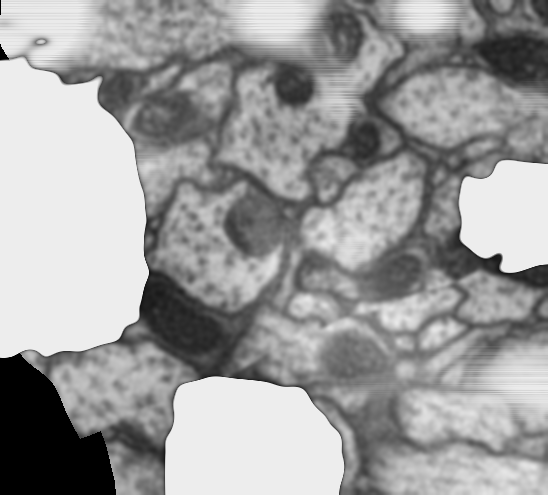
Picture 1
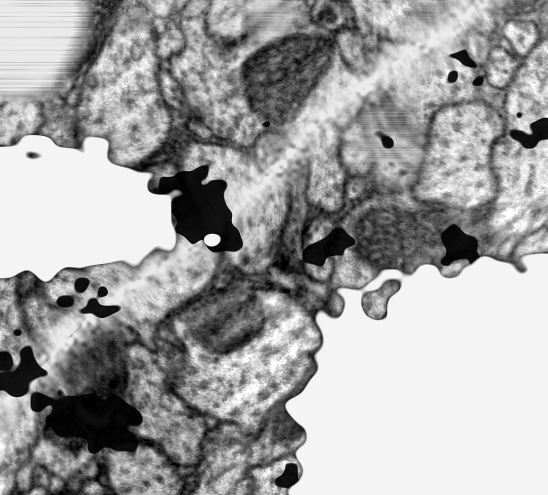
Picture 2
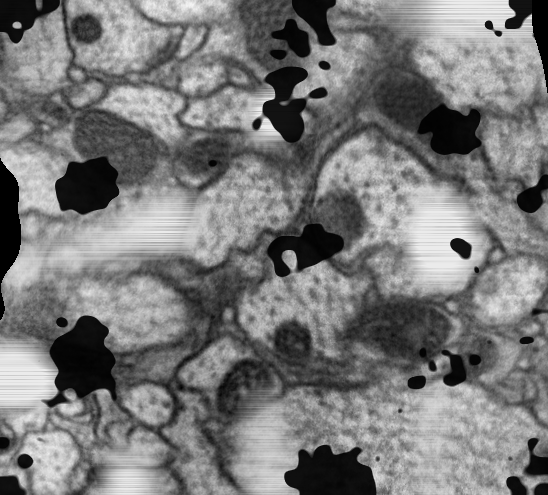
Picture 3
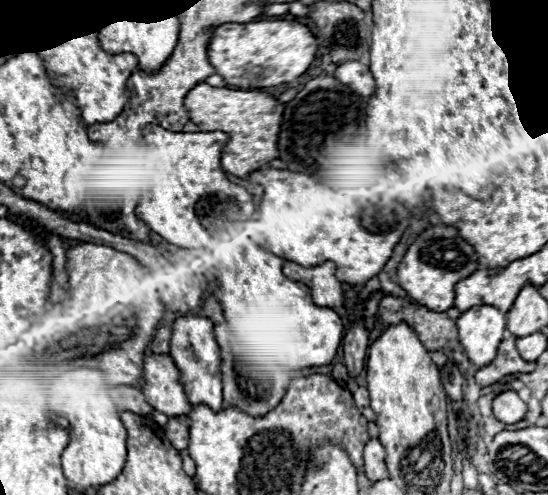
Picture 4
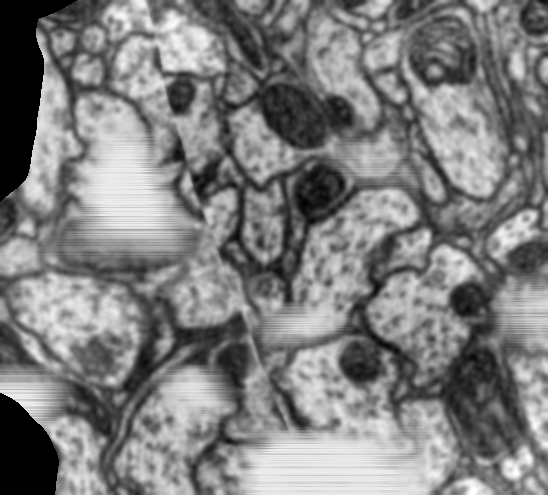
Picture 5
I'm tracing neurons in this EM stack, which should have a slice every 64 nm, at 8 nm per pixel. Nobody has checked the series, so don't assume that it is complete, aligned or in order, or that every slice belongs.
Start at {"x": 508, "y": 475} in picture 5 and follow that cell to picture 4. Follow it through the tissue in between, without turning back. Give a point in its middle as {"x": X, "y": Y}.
{"x": 351, "y": 72}

